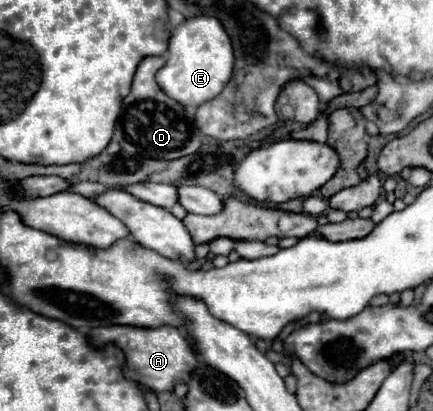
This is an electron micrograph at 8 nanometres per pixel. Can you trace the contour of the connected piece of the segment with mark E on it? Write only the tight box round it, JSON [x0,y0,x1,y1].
[156,16,234,108]

